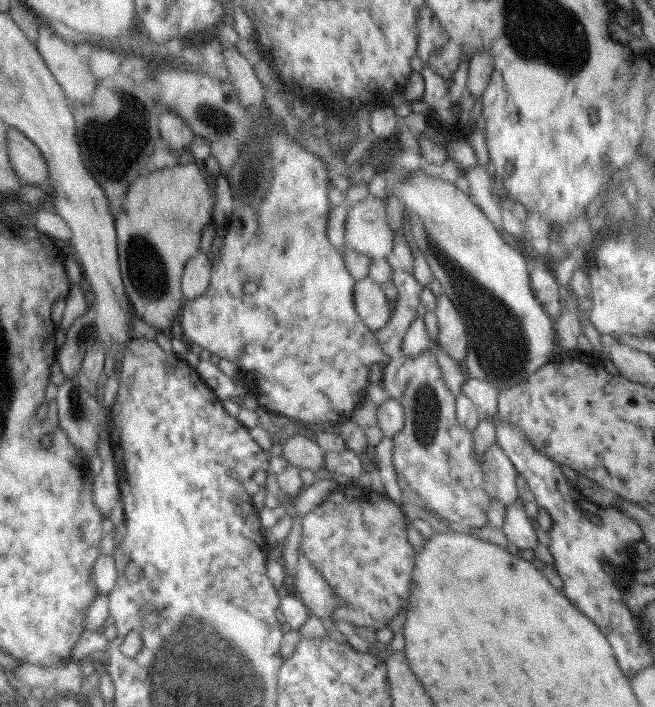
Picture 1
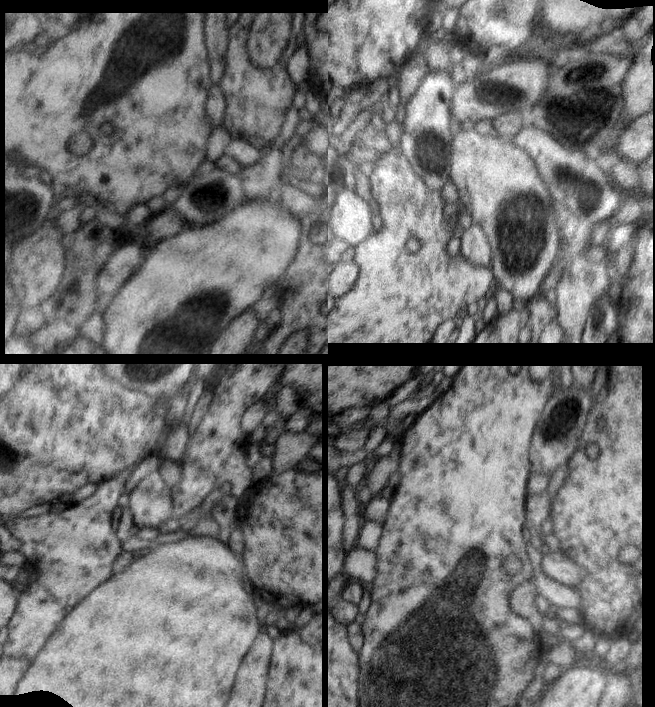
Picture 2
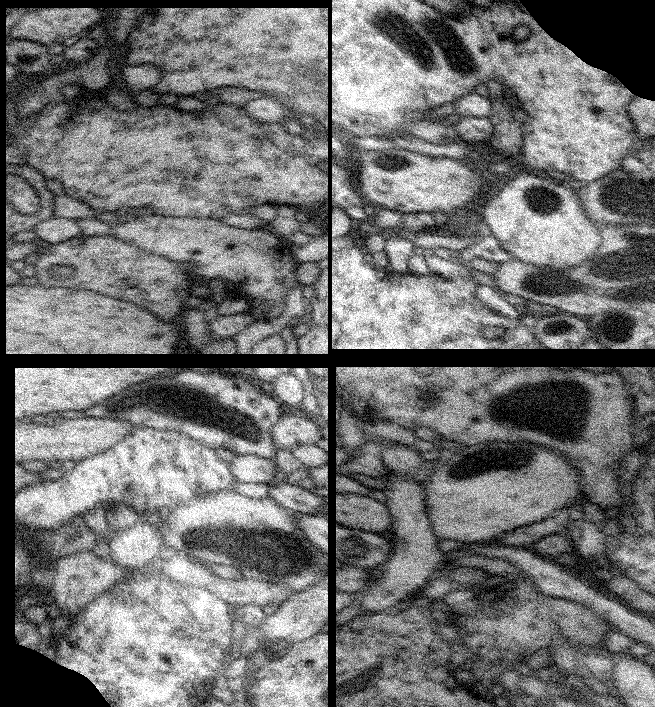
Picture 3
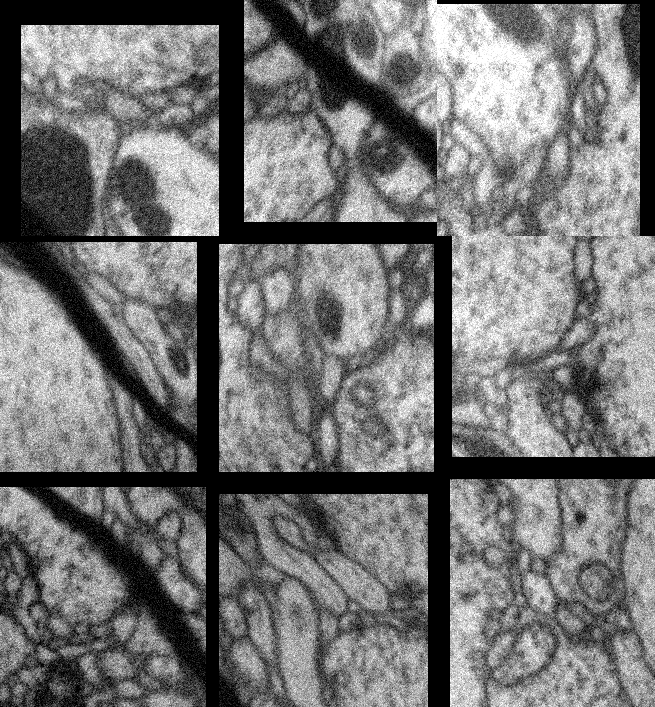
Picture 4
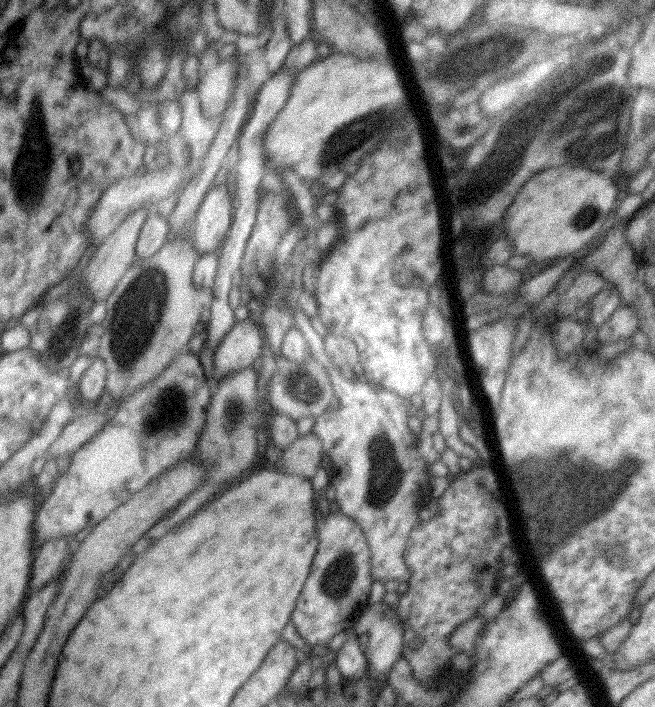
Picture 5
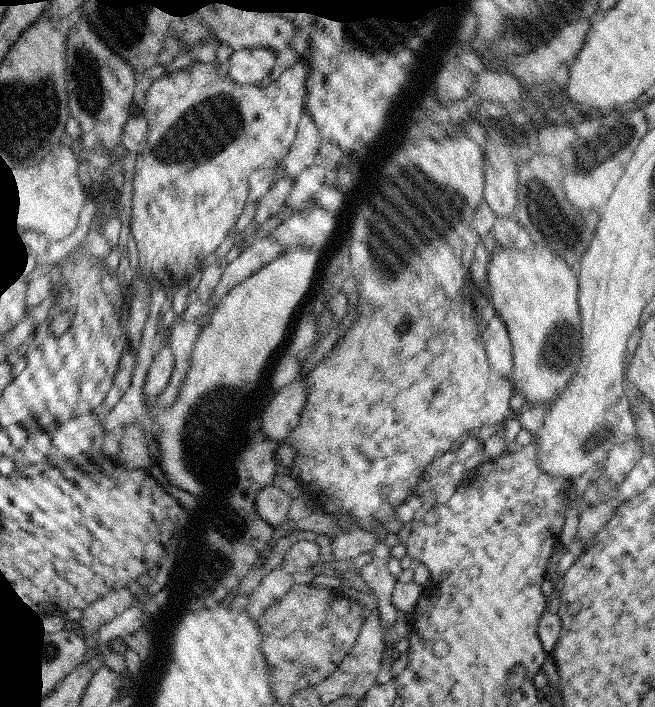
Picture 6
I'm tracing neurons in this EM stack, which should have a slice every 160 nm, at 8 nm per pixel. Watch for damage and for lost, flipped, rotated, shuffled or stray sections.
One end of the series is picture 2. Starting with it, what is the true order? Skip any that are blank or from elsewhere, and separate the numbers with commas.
2, 1, 6, 4, 3, 5

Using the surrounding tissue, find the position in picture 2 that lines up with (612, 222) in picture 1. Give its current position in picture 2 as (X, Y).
(64, 182)

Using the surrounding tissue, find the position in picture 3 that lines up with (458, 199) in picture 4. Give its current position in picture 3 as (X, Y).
(407, 570)

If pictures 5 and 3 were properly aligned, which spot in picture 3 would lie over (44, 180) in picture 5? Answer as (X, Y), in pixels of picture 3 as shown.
(377, 695)

